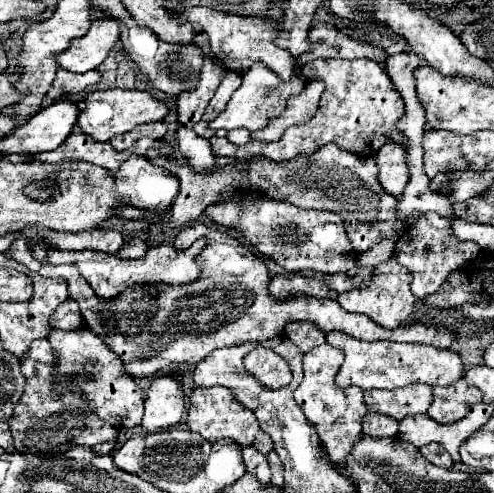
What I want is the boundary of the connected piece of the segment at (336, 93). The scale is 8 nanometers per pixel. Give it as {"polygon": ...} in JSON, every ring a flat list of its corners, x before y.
{"polygon":[[315,59,301,69,301,79,309,81,323,81,325,91,319,101,319,109,313,119,305,125,293,125,281,141,263,143,263,141,249,141,245,145,233,145,227,139,211,137,211,147,217,157,237,157,237,159,271,159,277,163,291,161,299,155,313,155,327,143,333,143,345,151,355,155,375,155,379,147,387,143,405,145,407,139,397,129,397,121,405,115,405,103,391,83,387,71,381,63,371,59]]}

